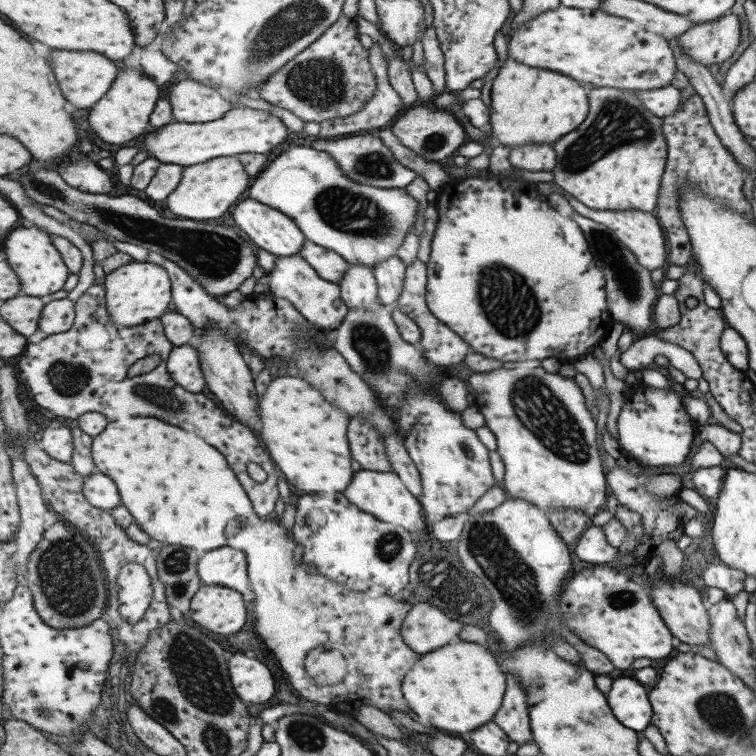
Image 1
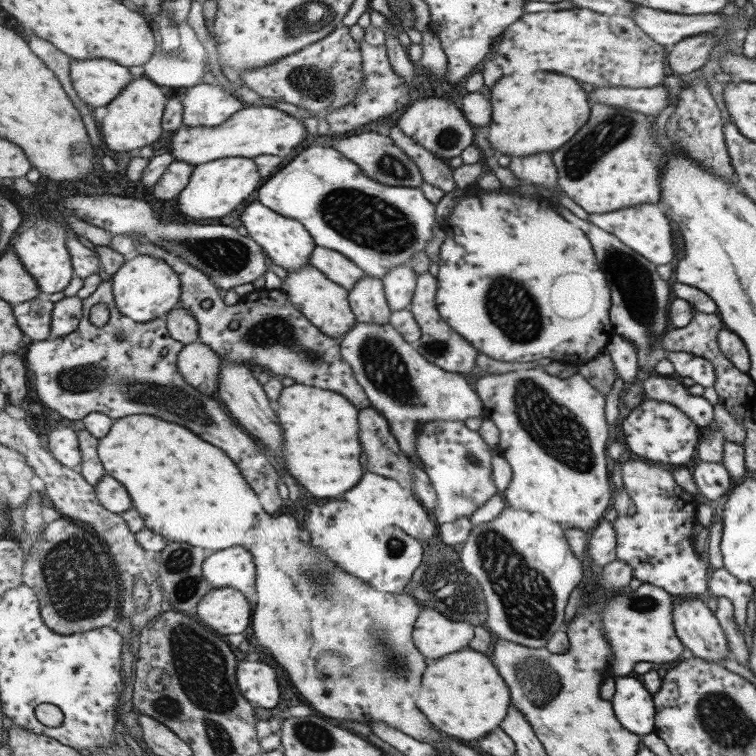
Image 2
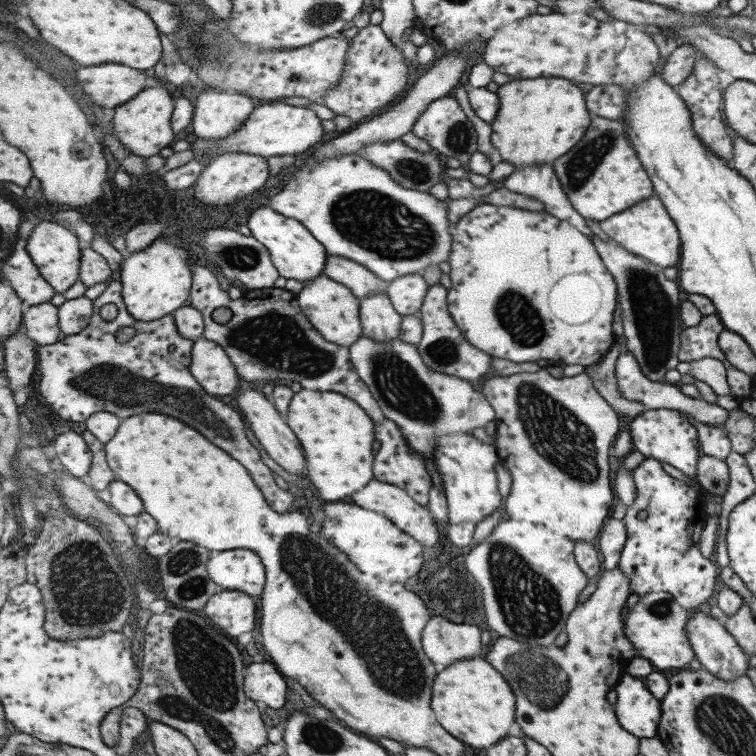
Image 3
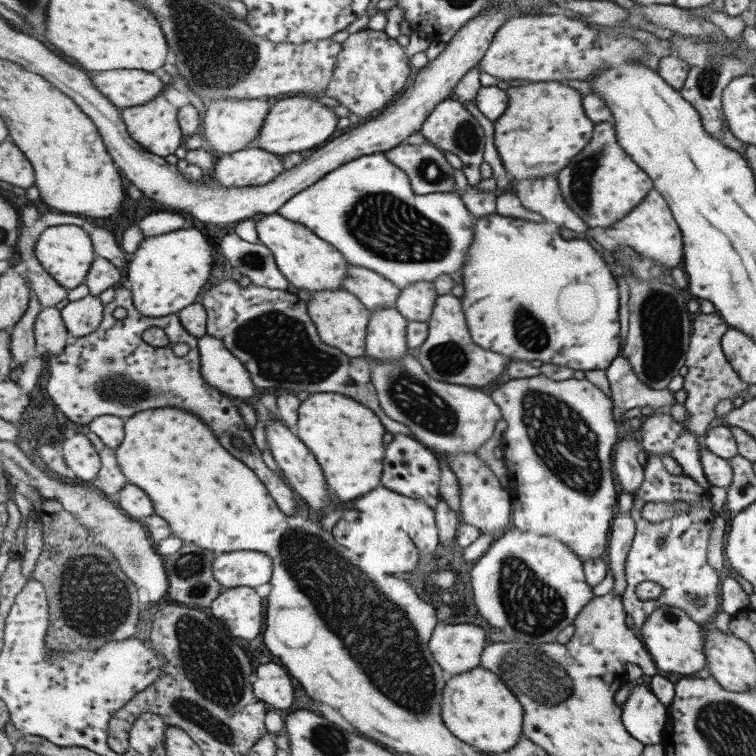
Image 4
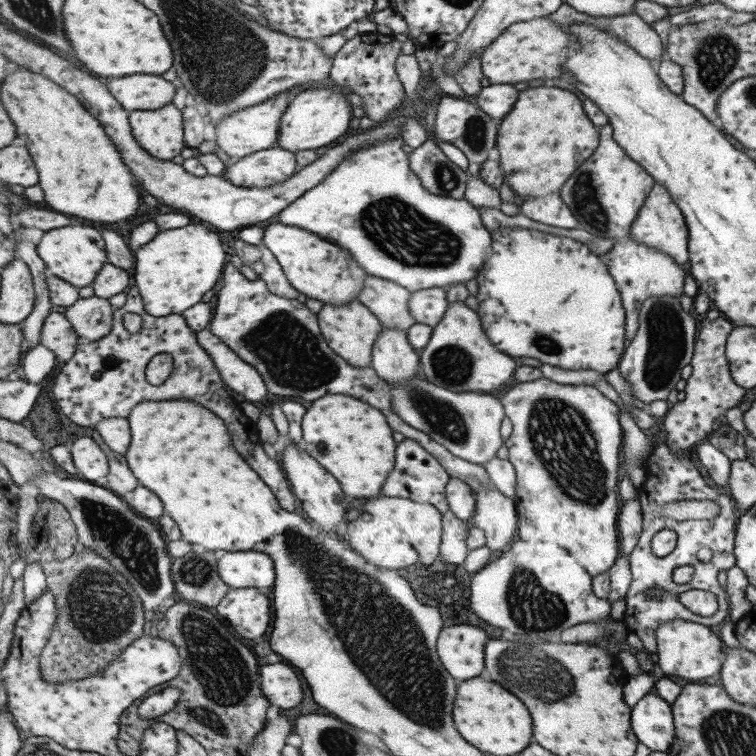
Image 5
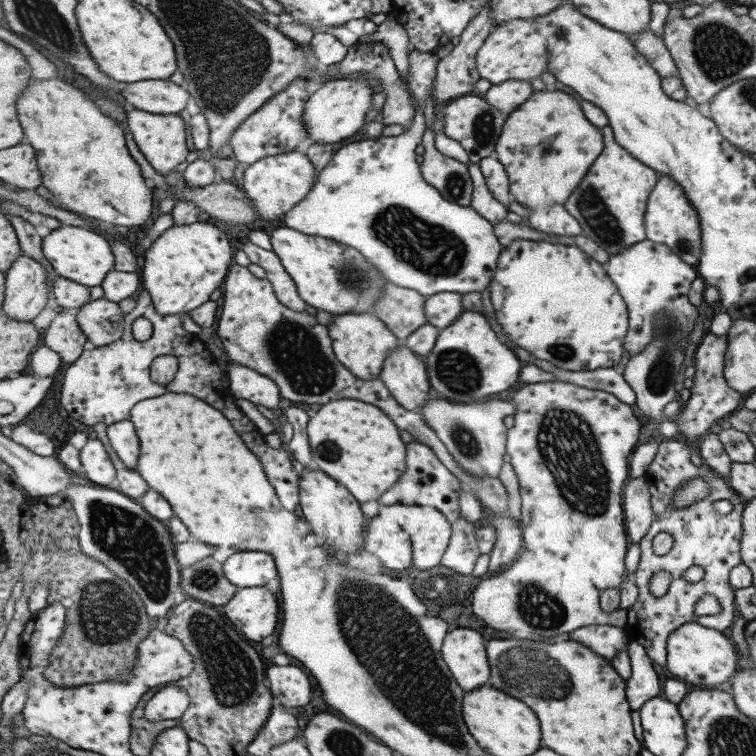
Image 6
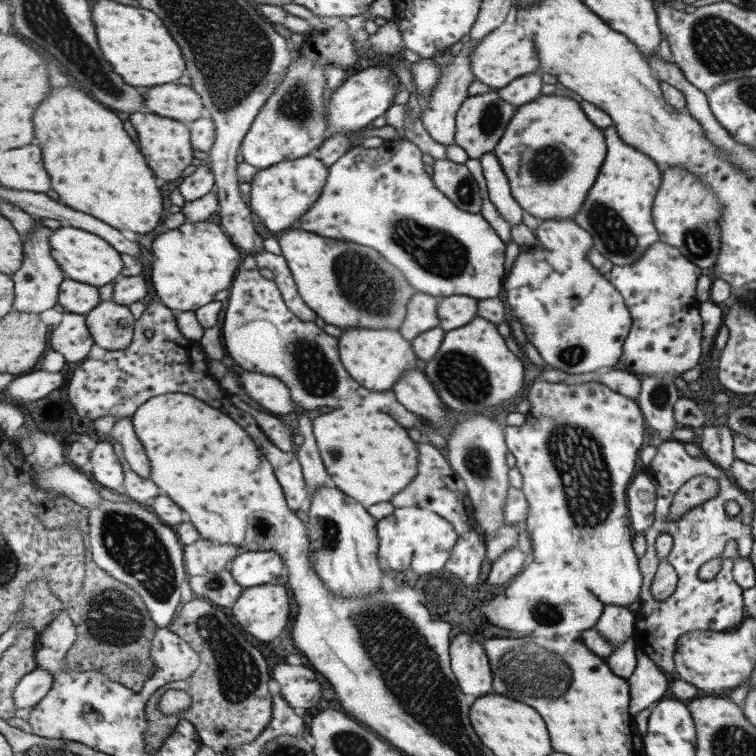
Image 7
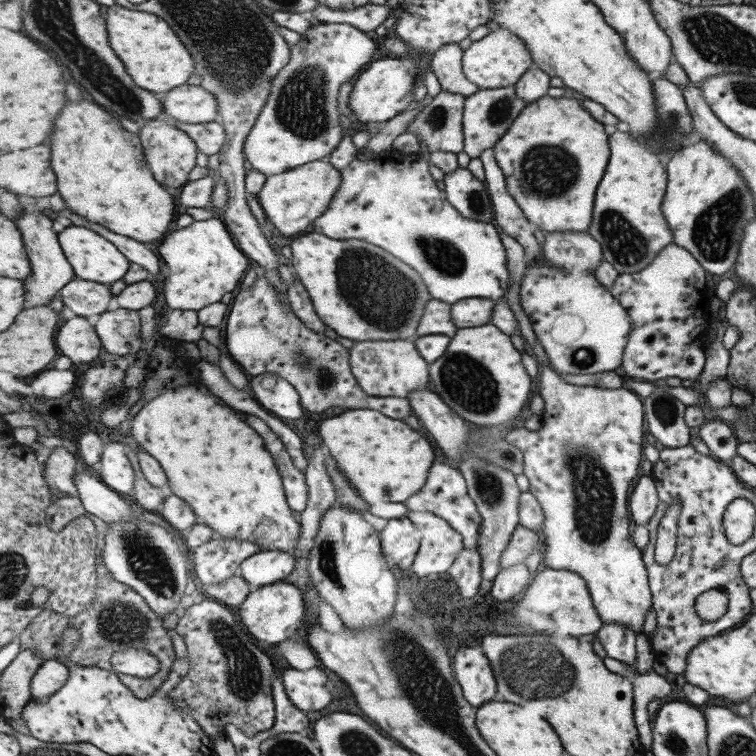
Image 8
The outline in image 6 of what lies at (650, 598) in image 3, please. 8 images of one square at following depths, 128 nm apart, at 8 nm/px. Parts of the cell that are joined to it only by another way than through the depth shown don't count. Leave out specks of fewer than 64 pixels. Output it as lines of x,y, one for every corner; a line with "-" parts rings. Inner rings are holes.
690,622
683,624
671,634
668,646
667,669
677,678
689,684
713,686
725,682
739,670
737,660
739,653
735,644
723,632
706,628
705,625

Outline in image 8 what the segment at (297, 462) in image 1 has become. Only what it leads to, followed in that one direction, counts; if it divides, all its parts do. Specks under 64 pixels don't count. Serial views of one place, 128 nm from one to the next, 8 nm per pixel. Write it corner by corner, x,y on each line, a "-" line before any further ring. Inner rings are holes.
348,409
341,416
323,420
319,428
318,439
326,450
329,448
338,469
369,504
404,503
425,486
435,460
435,450
425,436
415,432
403,420
375,410

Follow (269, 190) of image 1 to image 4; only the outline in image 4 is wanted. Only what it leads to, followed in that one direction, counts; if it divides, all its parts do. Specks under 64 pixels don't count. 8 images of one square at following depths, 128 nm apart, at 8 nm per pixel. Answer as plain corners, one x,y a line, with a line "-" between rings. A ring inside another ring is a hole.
385,152
361,156
338,166
309,188
294,194
278,213
323,237
338,248
351,265
370,268
402,288
419,281
434,282
438,276
462,270
466,266
466,252
475,240
477,224
459,191
415,192
408,173
389,161

